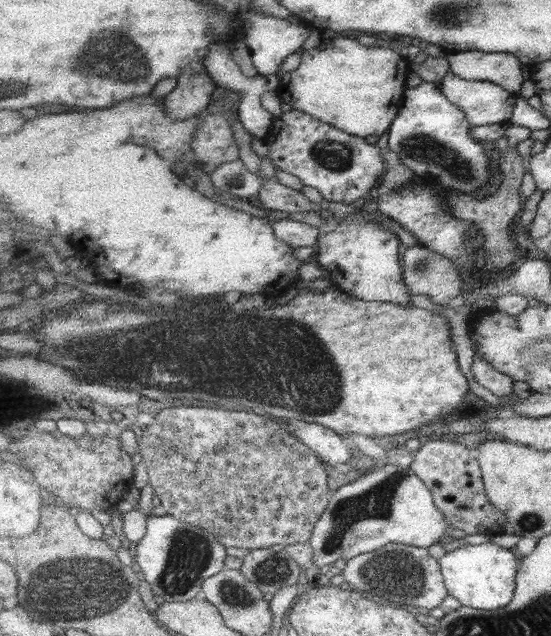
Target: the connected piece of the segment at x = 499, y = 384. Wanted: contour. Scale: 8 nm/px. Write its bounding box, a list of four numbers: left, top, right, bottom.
[472,346,513,399]

